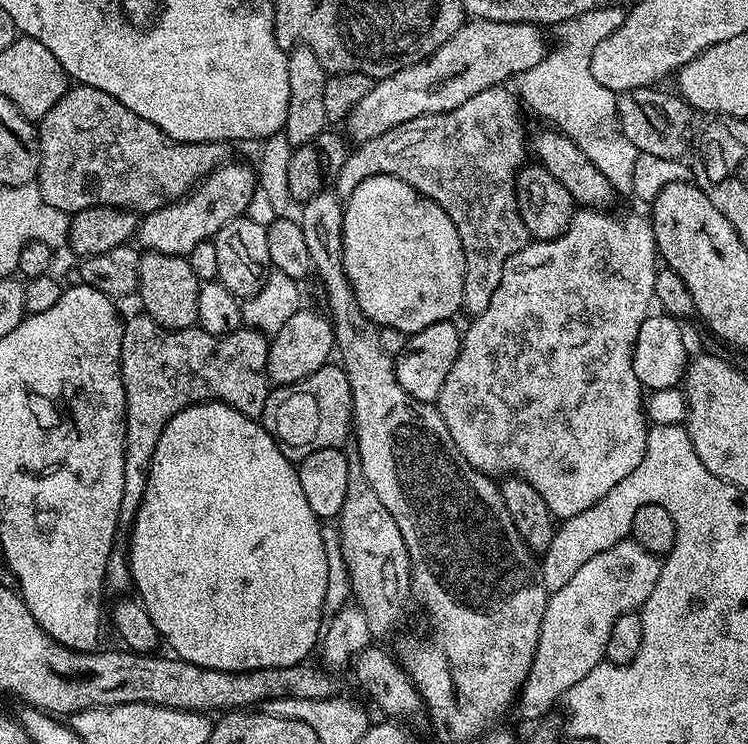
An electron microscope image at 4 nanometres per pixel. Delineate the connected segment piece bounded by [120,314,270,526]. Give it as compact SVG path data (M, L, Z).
M147 314L139 315L132 316L129 320L127 317L123 321L124 333L122 334L122 346L120 347L120 377L126 394L126 414L124 415L124 497L120 507L120 523L124 526L131 525L132 521L136 519L136 511L142 502L142 494L146 490L148 471L152 465L154 450L158 446L158 438L162 438L162 430L166 430L166 422L170 422L170 418L174 418L174 414L178 414L183 408L187 408L189 404L206 404L210 400L217 400L219 404L228 404L242 414L260 418L263 417L266 398L270 391L270 381L268 379L268 345L270 340L264 333L247 326L242 326L236 332L231 332L225 336L215 336L198 326L183 328L182 330L170 330L169 328L164 328L158 322L154 322Z

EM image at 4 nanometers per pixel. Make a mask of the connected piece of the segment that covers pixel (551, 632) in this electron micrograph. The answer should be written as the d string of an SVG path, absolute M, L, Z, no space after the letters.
M631 538L617 539L610 550L602 550L584 563L556 592L551 593L538 634L538 646L528 671L528 677L520 687L518 709L524 720L540 720L556 704L556 699L567 697L568 691L594 666L605 663L606 642L610 642L610 630L622 614L643 609L650 594L656 591L660 577L661 557L642 550Z

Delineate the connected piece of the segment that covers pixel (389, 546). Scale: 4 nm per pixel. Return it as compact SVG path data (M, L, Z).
M352 458L348 462L348 493L346 494L346 502L342 502L342 510L338 517L340 523L340 556L344 559L344 568L348 571L348 580L352 583L352 592L356 595L355 603L366 614L366 622L370 626L373 637L388 636L396 628L396 623L404 616L404 611L408 608L408 596L413 595L412 591L412 563L410 562L410 554L406 550L406 542L402 538L402 530L398 530L398 522L394 522L394 518L390 514L390 510L386 510L386 506L382 506L382 502L378 500L378 494L374 494L372 487L364 481L364 475L360 469L359 459Z

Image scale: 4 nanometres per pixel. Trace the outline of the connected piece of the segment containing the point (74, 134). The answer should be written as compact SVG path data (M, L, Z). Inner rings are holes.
M73 83L68 92L62 94L62 98L58 98L58 102L54 102L50 114L46 114L38 121L38 131L40 134L40 175L38 177L40 193L50 206L69 214L92 208L95 204L105 204L108 208L126 208L137 214L153 212L163 208L166 202L187 196L204 177L211 174L221 164L229 163L230 160L227 143L219 140L207 140L193 144L179 144L177 140L169 140L165 137L164 132L158 130L152 122L146 122L146 118L138 118L138 114L134 114L134 110L126 110L126 106L122 106L122 102L118 102L118 98L110 98L110 94L106 94L106 90L98 90L94 86L85 84Z

